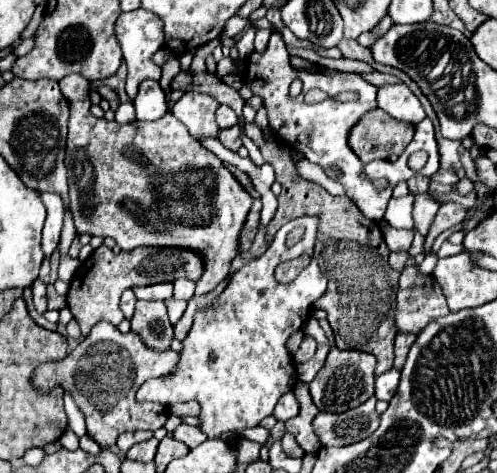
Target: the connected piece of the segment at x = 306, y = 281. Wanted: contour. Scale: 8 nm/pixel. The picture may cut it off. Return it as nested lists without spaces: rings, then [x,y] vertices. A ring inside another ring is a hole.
[[[299,217],[283,225],[269,249],[241,267],[213,305],[195,315],[175,371],[145,381],[137,391],[137,401],[153,401],[171,407],[173,403],[195,399],[201,405],[199,429],[207,439],[217,439],[229,431],[257,427],[261,419],[271,415],[279,397],[291,391],[297,381],[285,341],[293,331],[301,329],[313,303],[327,289],[327,277],[321,273],[315,259],[311,259],[299,277],[287,285],[279,283],[273,271],[287,259],[295,259],[303,253],[313,255],[315,233],[317,219],[313,217]],[[295,227],[303,227],[305,235],[299,243],[287,247],[287,235]],[[209,353],[213,353],[215,359],[211,359]]]

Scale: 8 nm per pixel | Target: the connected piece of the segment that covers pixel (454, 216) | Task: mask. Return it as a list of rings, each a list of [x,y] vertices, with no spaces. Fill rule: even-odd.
[[[453,201],[443,203],[443,205],[439,207],[439,211],[437,211],[437,217],[435,217],[435,221],[433,221],[433,225],[431,225],[429,233],[427,233],[425,251],[429,251],[429,249],[431,249],[431,245],[433,245],[433,241],[435,241],[435,237],[437,237],[439,233],[443,233],[443,231],[451,229],[453,225],[461,223],[465,217],[467,217],[467,209],[465,209],[463,205],[453,203]]]

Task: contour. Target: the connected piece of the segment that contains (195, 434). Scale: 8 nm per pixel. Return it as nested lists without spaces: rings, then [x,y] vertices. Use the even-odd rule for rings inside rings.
[[[181,423],[181,425],[173,431],[173,437],[179,439],[179,441],[183,441],[189,449],[193,449],[193,447],[197,447],[199,443],[205,441],[205,435],[203,435],[197,427],[187,425],[187,423]]]

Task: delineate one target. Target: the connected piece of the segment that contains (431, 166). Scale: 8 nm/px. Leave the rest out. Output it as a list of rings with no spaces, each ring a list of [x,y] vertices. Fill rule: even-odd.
[[[279,31],[271,33],[269,45],[265,53],[253,51],[247,59],[247,69],[245,69],[245,83],[253,91],[253,95],[259,95],[263,99],[263,107],[269,117],[269,127],[275,135],[277,141],[287,145],[293,151],[299,151],[307,155],[311,163],[317,163],[323,167],[327,177],[339,181],[345,187],[345,195],[357,205],[357,209],[373,221],[381,221],[387,209],[389,199],[393,197],[393,189],[399,181],[407,181],[415,175],[427,175],[431,177],[433,173],[439,171],[439,147],[435,139],[435,129],[429,117],[425,117],[421,123],[417,123],[417,135],[409,143],[409,147],[403,151],[403,155],[391,163],[387,159],[371,161],[371,163],[361,163],[361,159],[353,153],[349,145],[349,133],[351,129],[359,123],[359,119],[369,113],[371,109],[377,107],[377,87],[365,81],[359,73],[345,73],[345,71],[327,71],[325,67],[317,65],[317,69],[293,69],[291,65],[291,55],[283,43],[283,35]],[[299,77],[305,85],[303,93],[319,87],[321,91],[327,93],[327,97],[321,103],[307,105],[303,101],[303,93],[297,95],[295,99],[289,97],[289,85],[291,81]],[[415,151],[427,151],[429,159],[423,169],[415,171],[407,165],[409,155]],[[375,179],[387,179],[389,187],[385,191],[377,191],[373,187]]]

